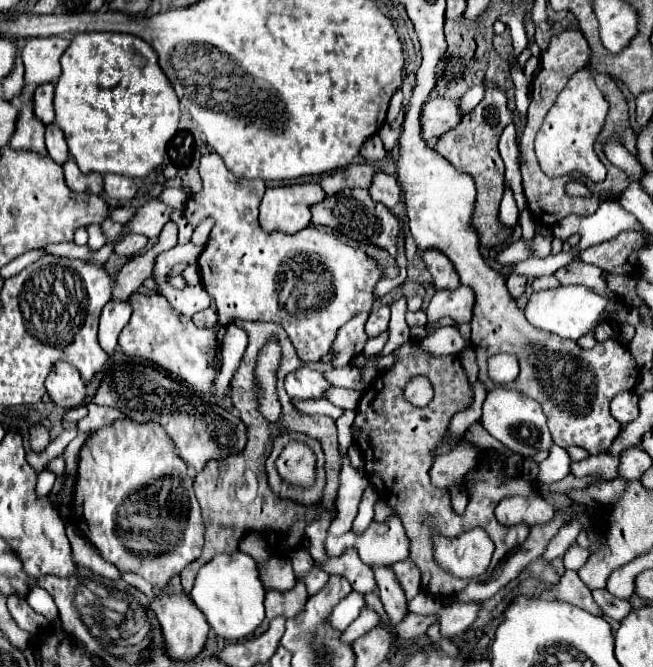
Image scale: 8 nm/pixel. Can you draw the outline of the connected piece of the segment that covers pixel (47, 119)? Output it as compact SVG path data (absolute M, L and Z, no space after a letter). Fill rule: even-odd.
M51 82L37 86L35 96L33 96L33 114L45 126L49 126L55 120L55 112L53 112L53 84Z

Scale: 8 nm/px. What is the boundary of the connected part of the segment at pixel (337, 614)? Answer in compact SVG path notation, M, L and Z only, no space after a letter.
M351 592L349 596L345 596L335 608L333 614L329 616L329 622L333 628L337 630L345 630L357 616L359 612L365 608L365 596L361 592Z

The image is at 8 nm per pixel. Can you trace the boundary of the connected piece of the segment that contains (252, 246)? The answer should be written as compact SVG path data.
M217 152L201 156L199 174L203 178L203 188L187 200L183 216L193 226L197 226L205 218L215 220L207 246L201 252L197 264L203 288L215 300L219 324L225 326L231 318L277 322L285 326L285 332L293 342L297 356L303 362L321 360L321 356L329 352L329 346L335 340L337 330L345 322L349 322L359 312L371 312L377 300L373 290L377 282L383 278L385 270L363 250L341 244L335 236L313 226L307 226L291 236L281 234L277 230L273 232L261 230L259 202L265 194L265 182L237 178L233 172L229 172L225 162L221 162L221 156Z

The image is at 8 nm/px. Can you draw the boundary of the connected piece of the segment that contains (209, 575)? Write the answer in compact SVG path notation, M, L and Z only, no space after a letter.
M243 552L231 556L227 554L215 556L211 562L203 564L199 568L195 586L191 590L191 598L197 604L197 608L205 614L209 626L221 638L229 638L229 640L243 638L251 634L265 618L265 606L263 606L265 588L259 580L255 560Z

